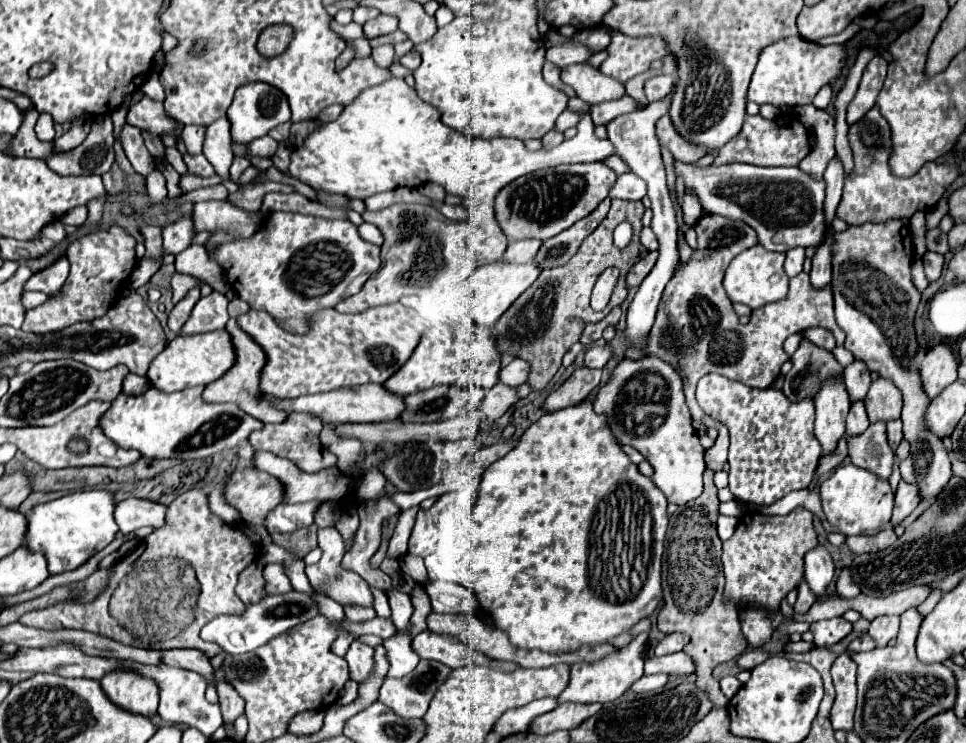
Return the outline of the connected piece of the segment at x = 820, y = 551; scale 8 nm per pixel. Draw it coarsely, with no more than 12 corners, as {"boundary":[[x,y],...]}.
{"boundary":[[818,546],[804,558],[806,582],[820,598],[834,578],[826,548]]}

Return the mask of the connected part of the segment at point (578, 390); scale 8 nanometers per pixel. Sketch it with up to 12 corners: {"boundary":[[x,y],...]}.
{"boundary":[[578,368],[542,404],[554,412],[580,404],[600,384],[600,370]]}

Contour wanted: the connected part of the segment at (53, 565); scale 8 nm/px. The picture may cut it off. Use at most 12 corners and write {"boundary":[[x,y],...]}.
{"boundary":[[86,490],[44,502],[26,548],[50,574],[76,570],[118,532],[114,498]]}

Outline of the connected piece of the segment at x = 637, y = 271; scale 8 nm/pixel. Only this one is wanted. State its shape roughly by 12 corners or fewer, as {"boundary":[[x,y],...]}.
{"boundary":[[648,252],[626,274],[628,288],[638,288],[656,262]]}

